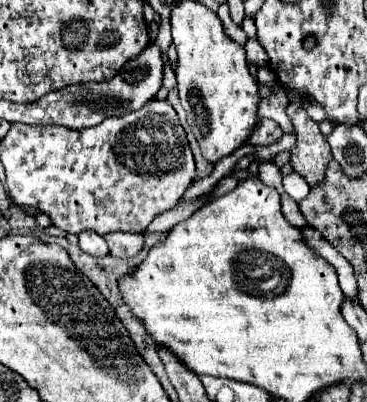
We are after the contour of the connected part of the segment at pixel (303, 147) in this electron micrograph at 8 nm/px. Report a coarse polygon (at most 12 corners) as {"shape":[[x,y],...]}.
{"shape":[[304,108],[292,116],[294,172],[322,182],[330,144]]}

